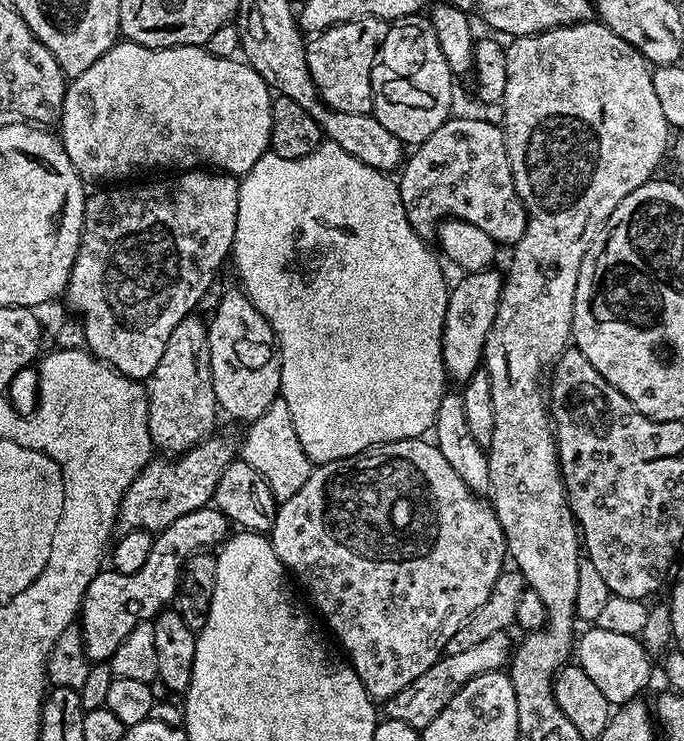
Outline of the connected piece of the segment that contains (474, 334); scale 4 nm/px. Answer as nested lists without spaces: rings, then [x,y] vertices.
[[[495,267],[481,272],[469,272],[461,275],[457,284],[451,285],[446,306],[446,322],[442,334],[442,358],[444,371],[457,382],[469,380],[476,372],[481,371],[484,358],[486,338],[490,326],[498,314],[498,302],[504,289],[504,276],[496,273]]]

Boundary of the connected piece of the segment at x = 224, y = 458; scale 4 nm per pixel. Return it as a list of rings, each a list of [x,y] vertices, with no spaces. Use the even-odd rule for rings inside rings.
[[[209,438],[201,444],[195,444],[187,452],[179,453],[175,458],[153,458],[130,482],[126,494],[120,503],[119,523],[125,529],[141,528],[147,532],[158,534],[170,522],[182,518],[182,514],[190,514],[199,508],[207,508],[213,503],[218,478],[222,478],[222,470],[234,458],[232,448],[224,440]]]

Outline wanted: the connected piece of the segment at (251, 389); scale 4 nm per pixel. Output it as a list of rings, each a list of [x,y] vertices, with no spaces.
[[[242,290],[228,292],[216,304],[216,313],[208,324],[210,370],[214,378],[214,394],[219,411],[236,420],[251,422],[261,418],[267,408],[280,396],[280,348],[270,322],[250,302]]]

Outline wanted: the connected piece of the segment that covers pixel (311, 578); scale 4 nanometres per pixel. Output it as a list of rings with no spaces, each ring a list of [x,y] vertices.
[[[428,438],[376,444],[353,456],[315,465],[306,484],[277,507],[270,539],[285,569],[308,587],[308,592],[316,603],[315,611],[318,616],[320,611],[319,619],[327,625],[330,632],[332,627],[331,635],[340,639],[340,644],[344,647],[343,655],[358,674],[368,695],[376,702],[389,700],[391,696],[398,694],[398,690],[410,686],[414,678],[426,674],[426,670],[430,670],[430,666],[440,660],[444,655],[446,642],[450,642],[450,638],[458,634],[458,626],[462,626],[462,622],[466,622],[466,618],[470,618],[470,614],[474,614],[474,610],[478,610],[478,606],[482,606],[482,602],[490,598],[490,590],[494,590],[494,582],[498,582],[501,572],[505,571],[504,560],[508,556],[508,541],[504,539],[504,531],[491,503],[483,495],[468,489],[466,482],[458,478],[454,466],[450,466],[450,462],[442,458],[442,450],[438,450]]]

